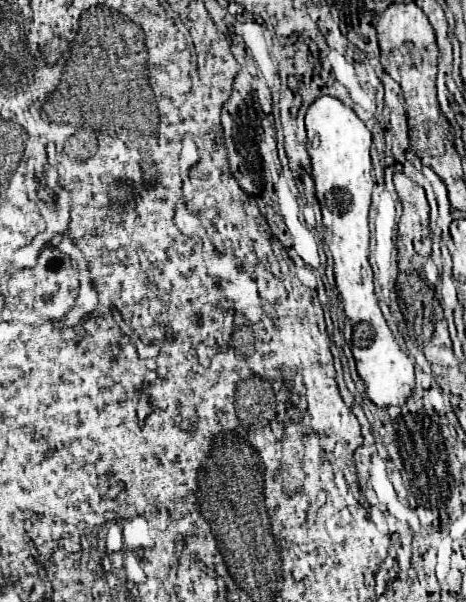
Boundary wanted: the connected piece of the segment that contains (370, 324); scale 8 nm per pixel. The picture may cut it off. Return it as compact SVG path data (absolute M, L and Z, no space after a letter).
M319 96L311 102L307 114L305 114L305 126L307 126L307 152L311 156L313 164L313 180L315 180L315 194L321 204L321 214L323 214L323 234L325 234L325 244L331 250L333 262L335 262L335 280L337 280L337 290L341 294L341 302L345 306L345 316L351 322L353 330L347 332L347 344L355 356L357 362L357 372L361 380L367 384L367 396L375 406L403 406L407 398L413 394L415 388L415 374L413 374L413 364L407 358L407 354L399 348L393 332L389 330L381 308L377 304L377 296L373 290L373 270L369 266L369 206L371 206L371 132L367 126L359 120L359 116L345 106L341 100L333 96Z

